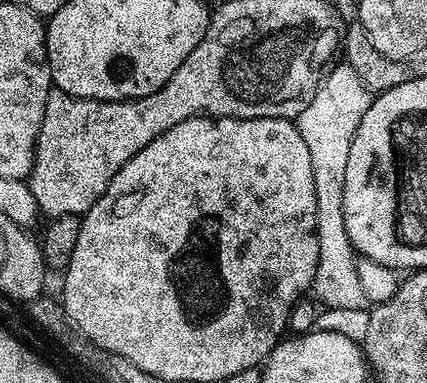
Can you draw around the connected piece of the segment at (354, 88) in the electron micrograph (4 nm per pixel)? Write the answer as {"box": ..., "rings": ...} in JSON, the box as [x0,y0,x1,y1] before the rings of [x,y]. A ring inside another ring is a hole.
{"box":[297,66,373,311],"rings":[[[334,66],[322,75],[317,92],[297,119],[301,140],[305,140],[305,148],[309,148],[313,188],[317,192],[315,235],[319,251],[313,294],[316,294],[318,305],[328,310],[366,311],[369,303],[357,276],[355,246],[349,240],[349,232],[345,232],[345,163],[349,161],[349,148],[357,124],[361,124],[361,116],[365,116],[371,106],[373,94],[351,66]]]}

